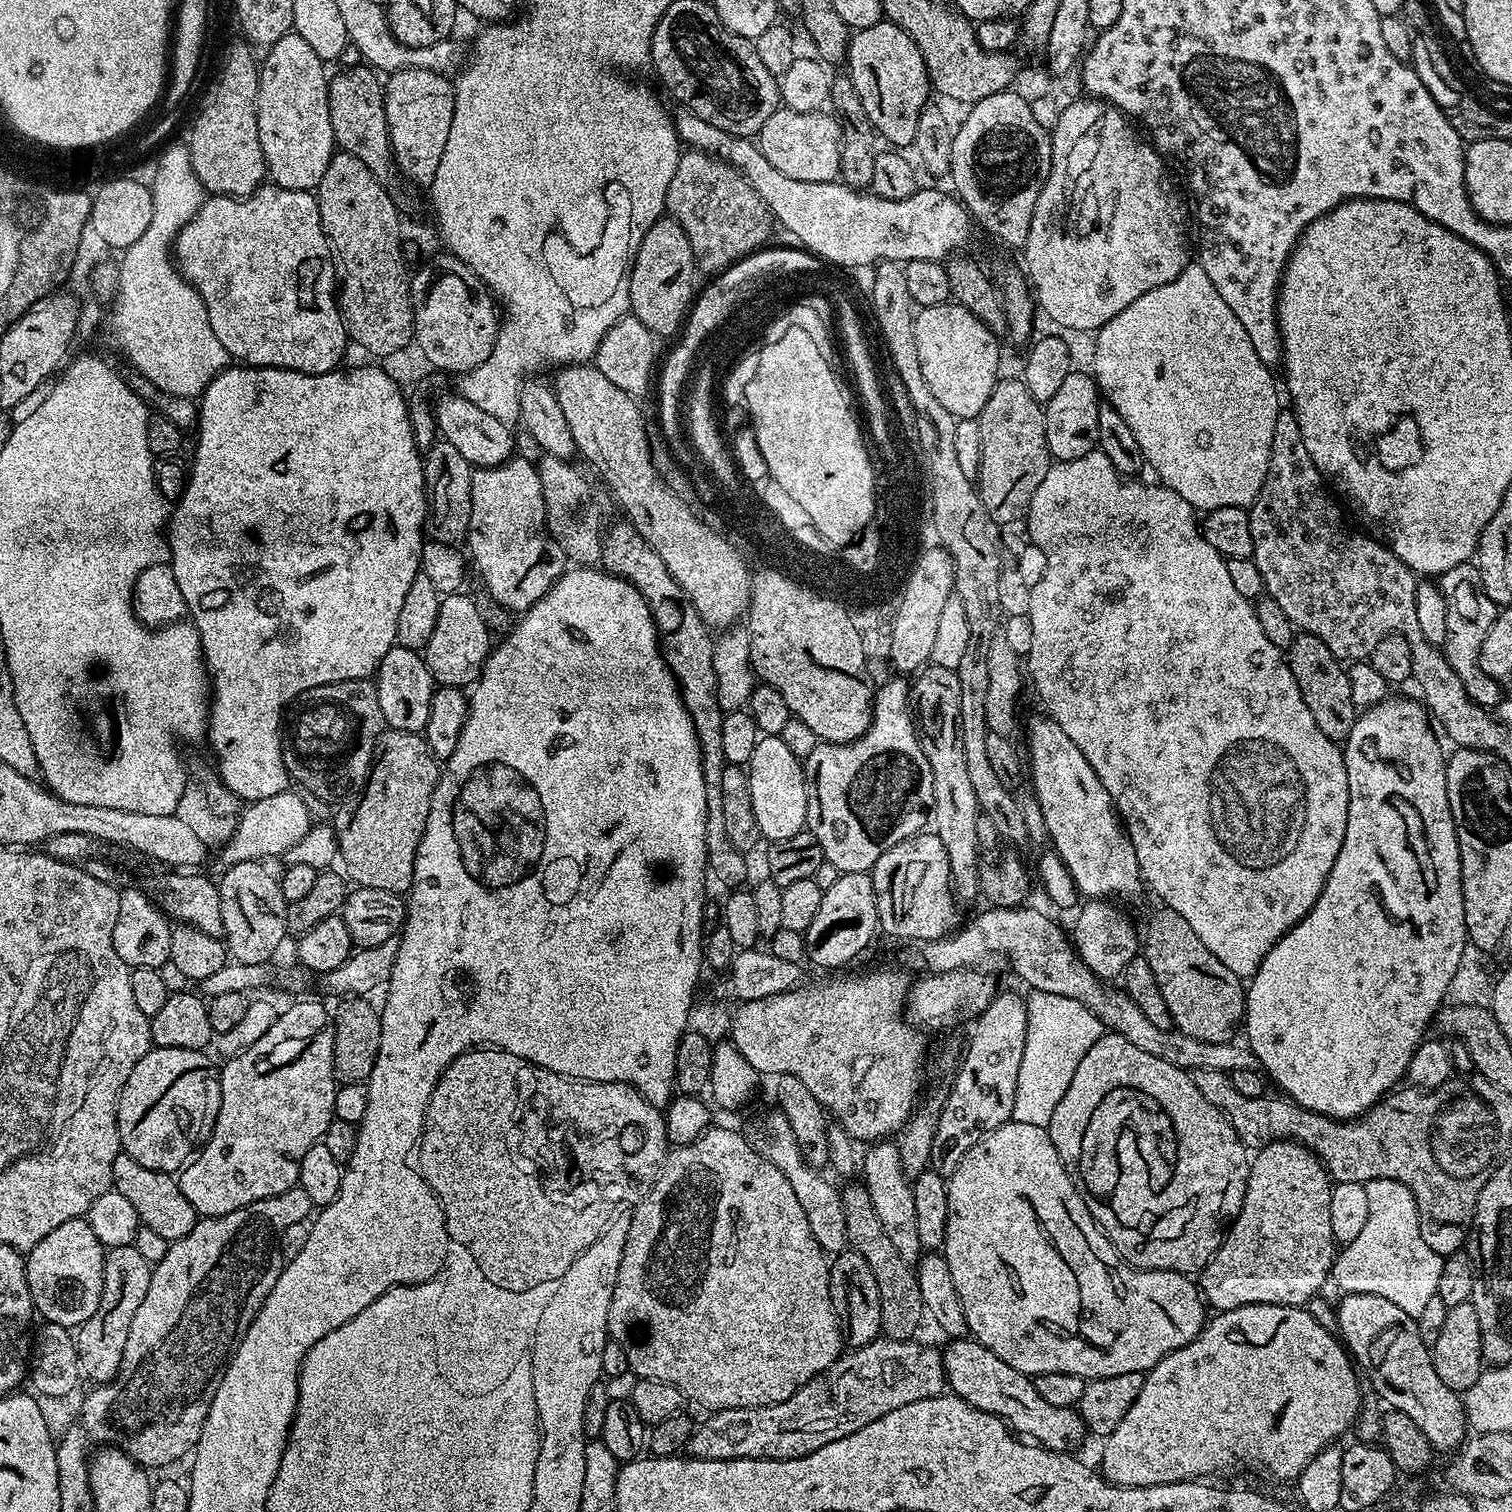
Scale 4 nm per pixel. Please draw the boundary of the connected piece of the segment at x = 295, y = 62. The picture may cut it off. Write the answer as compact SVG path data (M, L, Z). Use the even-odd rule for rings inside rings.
M295 30L288 32L272 48L263 53L260 64L260 81L256 99L256 117L258 118L258 142L264 155L264 166L271 183L286 190L306 192L315 190L330 166L334 151L332 127L330 126L330 106L328 105L329 73L324 73L325 61L310 50L309 44Z

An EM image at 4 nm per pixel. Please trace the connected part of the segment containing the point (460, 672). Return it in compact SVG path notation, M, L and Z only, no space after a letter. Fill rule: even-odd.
M458 591L441 599L438 622L434 622L434 634L430 634L430 642L422 649L433 681L442 688L464 690L475 684L494 647L493 633L484 618L481 605L476 605L470 597L464 595L463 591Z

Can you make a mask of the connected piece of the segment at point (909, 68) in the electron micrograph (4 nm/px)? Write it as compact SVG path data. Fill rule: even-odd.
M887 18L879 20L874 26L855 29L848 42L846 72L854 82L854 90L858 90L858 98L862 102L869 125L879 135L881 132L892 143L889 145L897 149L904 150L914 145L914 130L918 130L918 118L921 110L929 103L928 92L930 93L926 62L918 46L914 44L914 38L910 38L906 30L902 30Z

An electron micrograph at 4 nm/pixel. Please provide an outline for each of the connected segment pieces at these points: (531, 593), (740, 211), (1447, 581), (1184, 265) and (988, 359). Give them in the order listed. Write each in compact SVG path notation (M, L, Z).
M513 458L504 464L499 464L493 468L478 468L473 471L472 485L470 486L470 530L466 541L466 552L470 557L470 564L476 567L476 572L480 575L480 580L484 583L484 588L493 596L495 603L499 607L507 610L512 614L523 614L528 611L530 606L534 606L534 602L541 600L550 590L550 586L554 586L554 582L566 571L566 557L563 550L558 546L558 542L550 533L548 533L548 525L544 522L544 499L542 498L542 482L540 474L535 463L531 464L528 460L519 460Z
M688 150L670 178L664 203L667 215L685 231L693 247L693 258L701 273L719 274L744 256L769 243L774 221L767 205L748 181L725 160Z
M1475 563L1459 564L1446 570L1444 575L1439 577L1438 583L1444 592L1448 607L1446 642L1442 646L1442 651L1447 656L1450 666L1454 666L1458 678L1462 678L1466 694L1470 694L1472 701L1481 704L1483 708L1495 709L1496 703L1502 698L1502 689L1490 674L1484 672L1480 665L1480 651L1490 626L1497 618L1498 605L1486 594L1480 571L1476 569Z
M1083 98L1084 100L1076 100L1073 104L1064 104L1060 109L1060 117L1058 122L1050 130L1052 138L1052 161L1050 162L1050 174L1046 178L1046 186L1042 186L1042 194L1038 194L1038 206L1034 206L1034 218L1030 220L1030 234L1026 236L1026 242L1022 249L1024 255L1024 264L1028 267L1026 271L1027 279L1030 281L1031 291L1034 293L1035 303L1057 324L1060 328L1069 328L1072 332L1089 332L1095 333L1106 322L1110 322L1110 318L1114 318L1114 314L1122 314L1122 310L1126 310L1126 306L1130 306L1130 302L1138 302L1138 298L1142 298L1142 294L1146 294L1150 290L1154 290L1158 286L1166 286L1166 282L1174 282L1174 278L1178 278L1178 274L1182 274L1188 269L1188 265L1194 256L1194 248L1188 245L1188 216L1190 220L1190 212L1184 209L1184 200L1176 193L1176 184L1172 181L1172 176L1168 173L1168 168L1164 165L1165 157L1147 139L1144 140L1136 133L1137 125L1133 123L1129 117L1125 116L1120 109L1113 104L1109 104L1107 100L1099 98Z
M955 302L920 308L915 317L914 338L918 342L918 362L922 362L926 386L930 386L934 398L952 416L961 420L979 417L1001 375L1001 341L966 306Z

